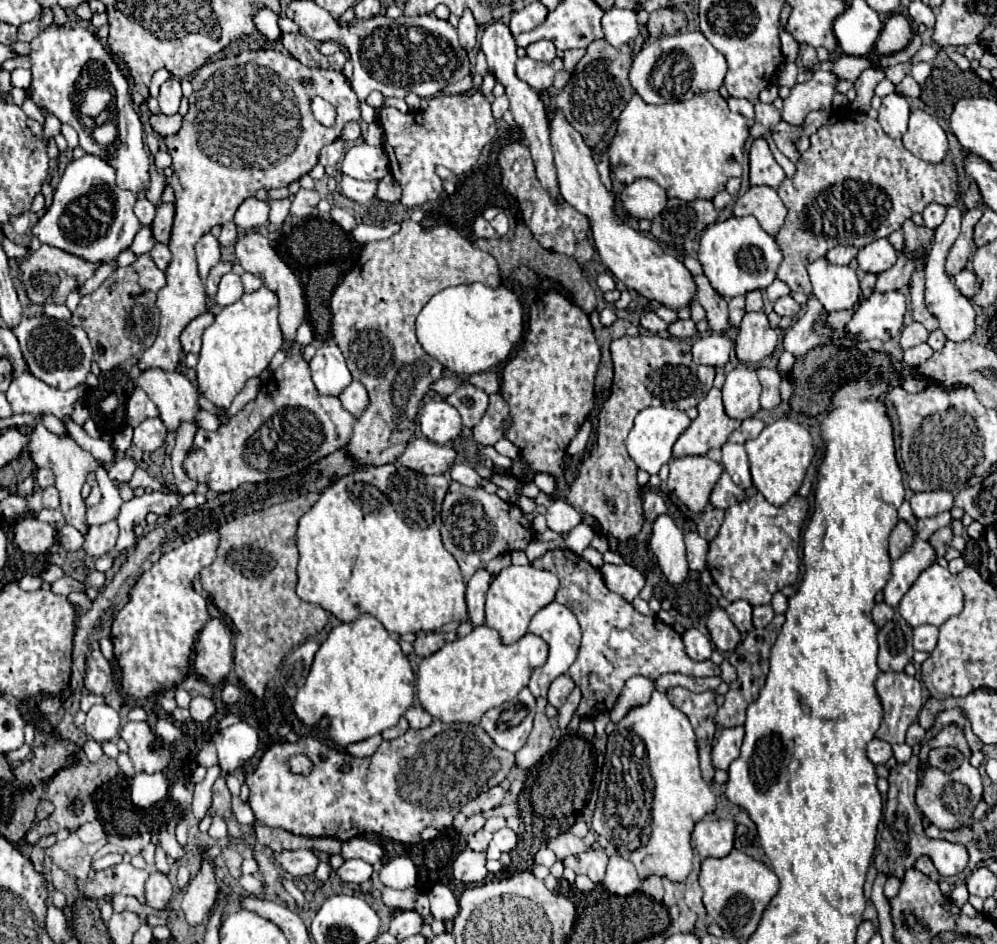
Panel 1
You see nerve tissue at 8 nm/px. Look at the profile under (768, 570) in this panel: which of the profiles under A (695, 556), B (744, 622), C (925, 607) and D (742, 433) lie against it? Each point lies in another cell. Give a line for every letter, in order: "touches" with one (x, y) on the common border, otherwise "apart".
A: touches (707, 555)
B: touches (745, 601)
C: apart
D: apart

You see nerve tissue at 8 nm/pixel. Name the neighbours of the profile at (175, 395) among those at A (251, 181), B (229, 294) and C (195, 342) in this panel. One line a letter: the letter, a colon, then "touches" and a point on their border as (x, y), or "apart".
A: touches (160, 368)
B: apart
C: apart

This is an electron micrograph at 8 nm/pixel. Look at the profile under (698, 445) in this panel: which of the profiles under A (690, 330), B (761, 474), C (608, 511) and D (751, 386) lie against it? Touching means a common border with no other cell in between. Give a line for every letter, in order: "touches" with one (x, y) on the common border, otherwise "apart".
A: apart
B: apart
C: touches (703, 397)
D: touches (725, 410)

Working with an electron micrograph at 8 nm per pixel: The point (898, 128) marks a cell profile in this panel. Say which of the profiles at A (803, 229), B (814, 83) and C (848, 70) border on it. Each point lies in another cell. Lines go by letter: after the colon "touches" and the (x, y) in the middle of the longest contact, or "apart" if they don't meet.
A: touches (885, 132)
B: apart
C: apart

